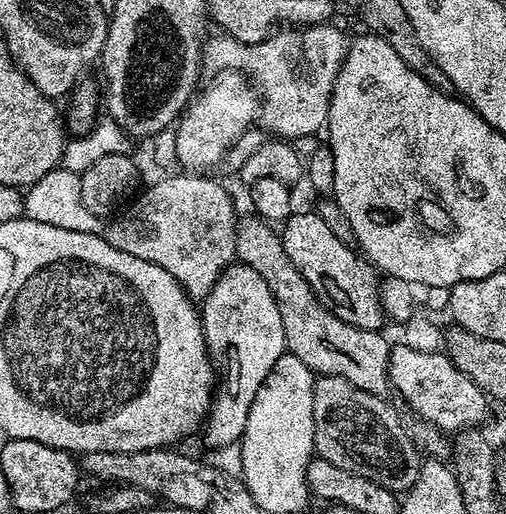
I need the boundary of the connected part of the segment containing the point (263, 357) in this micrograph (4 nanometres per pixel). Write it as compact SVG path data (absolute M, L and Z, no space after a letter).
M235 262L225 268L222 277L216 282L200 304L202 333L206 339L206 351L220 373L216 391L212 396L209 413L204 421L207 449L213 450L229 444L237 444L245 433L249 410L256 399L256 394L264 385L264 380L272 372L276 362L287 353L284 338L284 321L280 319L280 310L276 306L276 298L268 288L268 282L250 264Z

